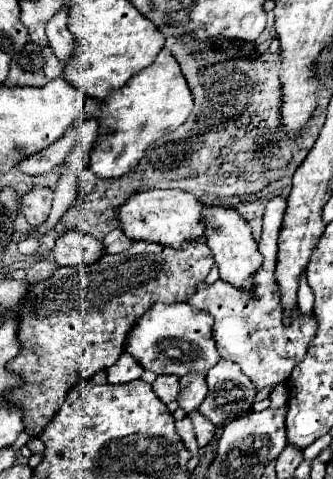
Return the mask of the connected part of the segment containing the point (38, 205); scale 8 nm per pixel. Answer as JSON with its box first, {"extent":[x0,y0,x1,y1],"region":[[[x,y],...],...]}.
{"extent":[21,187,53,227],"region":[[[31,187],[27,193],[21,195],[21,205],[23,205],[23,215],[27,217],[27,221],[37,227],[41,225],[51,211],[51,203],[53,203],[53,189],[49,187]]]}

